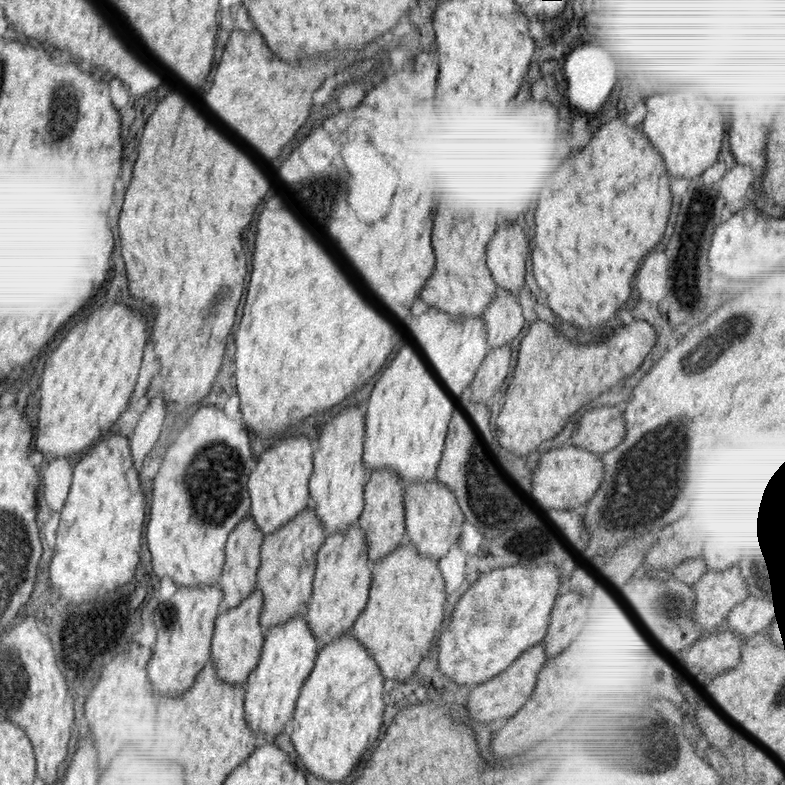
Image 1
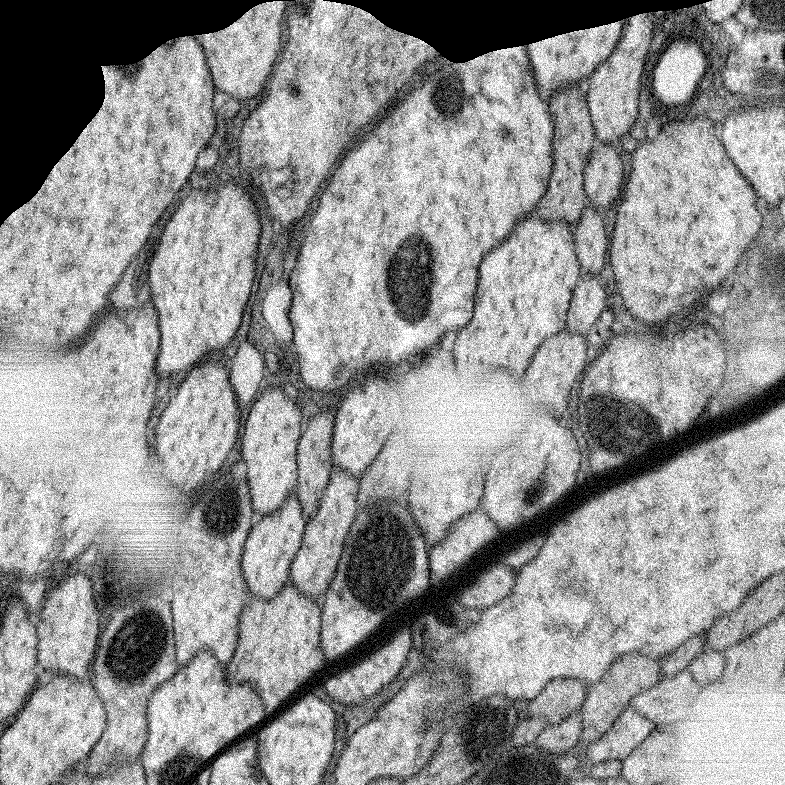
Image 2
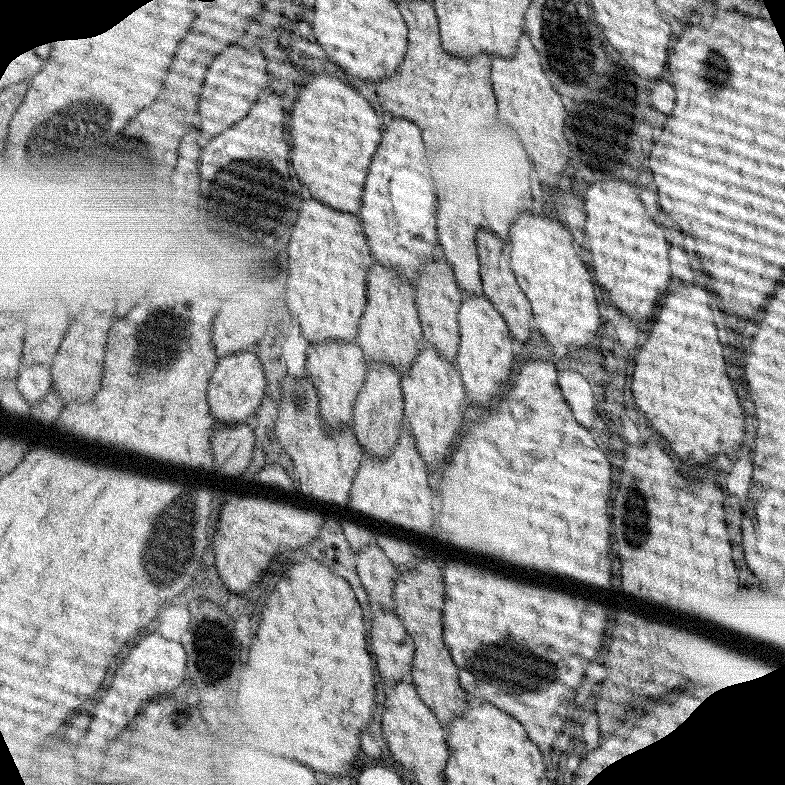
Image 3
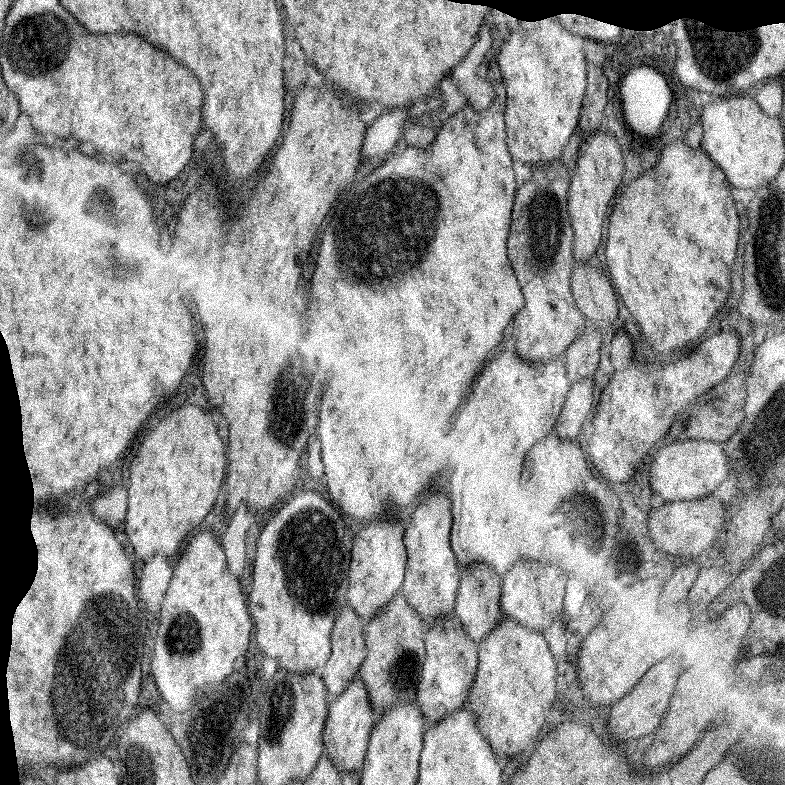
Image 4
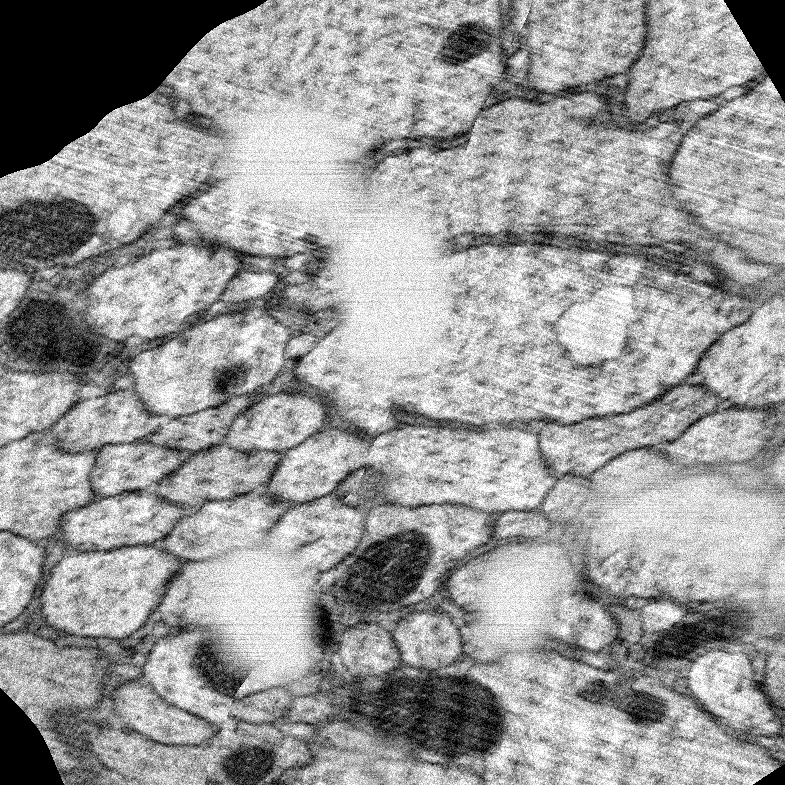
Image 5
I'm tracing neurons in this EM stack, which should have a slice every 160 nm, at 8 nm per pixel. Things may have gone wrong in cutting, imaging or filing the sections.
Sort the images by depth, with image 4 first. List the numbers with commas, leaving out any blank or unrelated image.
4, 1, 5, 3, 2

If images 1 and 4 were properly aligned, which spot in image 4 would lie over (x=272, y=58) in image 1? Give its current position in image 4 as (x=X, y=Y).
(x=333, y=84)

